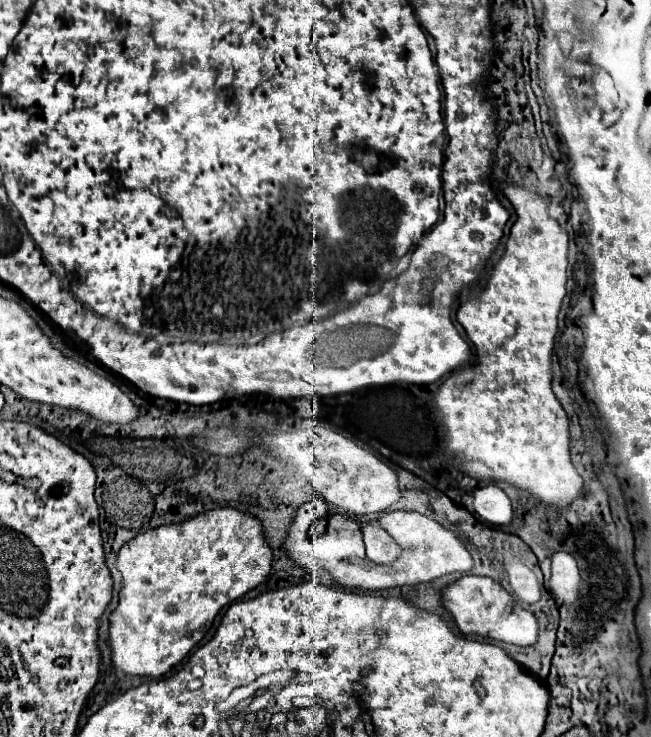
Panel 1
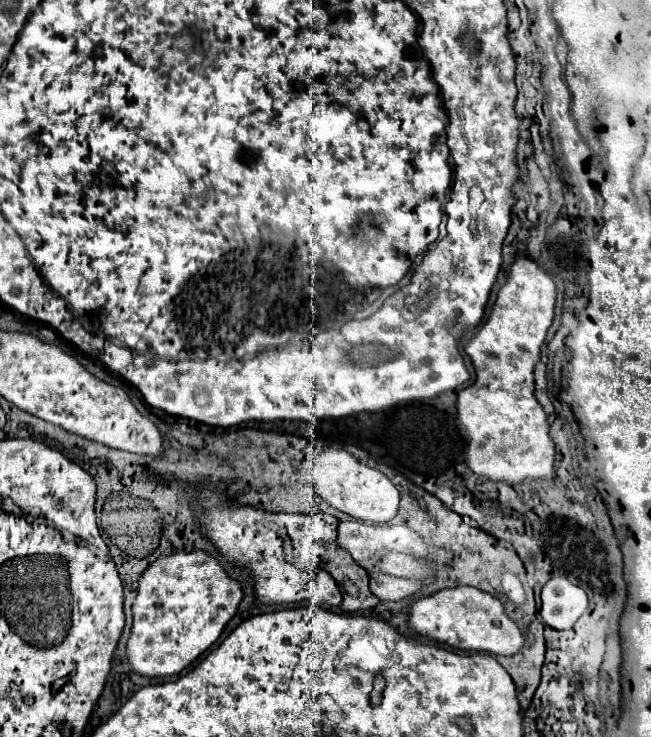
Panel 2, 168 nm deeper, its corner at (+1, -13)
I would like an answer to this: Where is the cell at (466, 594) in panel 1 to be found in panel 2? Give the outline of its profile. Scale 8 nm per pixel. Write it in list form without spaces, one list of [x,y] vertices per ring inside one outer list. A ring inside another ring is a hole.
[[[453,587],[437,591],[429,597],[415,599],[407,619],[409,629],[416,634],[439,643],[447,643],[455,649],[477,649],[495,655],[515,655],[523,645],[523,633],[505,615],[503,603],[475,587]]]

